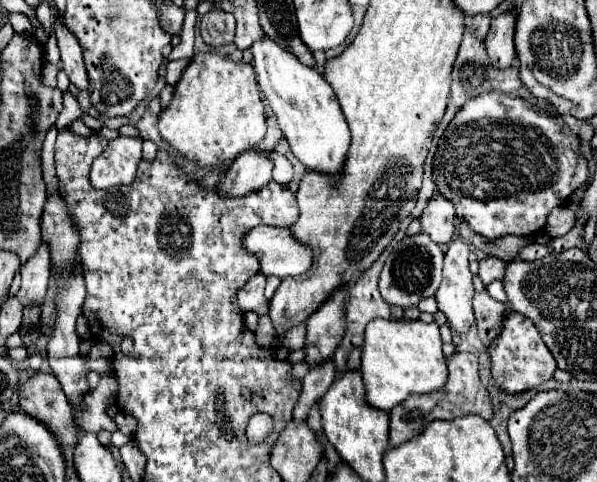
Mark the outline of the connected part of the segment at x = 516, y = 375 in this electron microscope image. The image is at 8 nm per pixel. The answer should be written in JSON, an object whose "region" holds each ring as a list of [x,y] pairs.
{"region":[[[508,312],[502,318],[502,330],[488,346],[488,356],[492,362],[492,380],[508,394],[538,388],[542,382],[550,380],[556,370],[556,362],[550,356],[540,332],[534,328],[534,322],[526,320],[518,312]]]}

